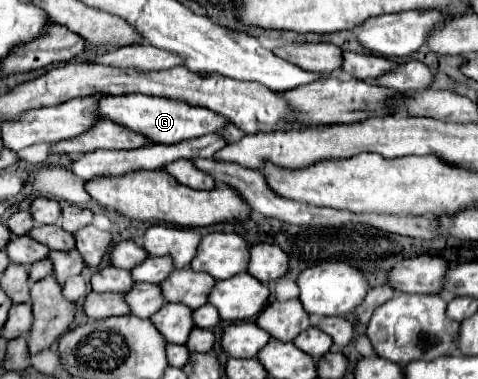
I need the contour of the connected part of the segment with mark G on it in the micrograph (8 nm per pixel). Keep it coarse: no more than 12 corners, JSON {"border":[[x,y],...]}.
{"border":[[147,95],[101,97],[97,119],[151,143],[227,125],[217,113]]}

